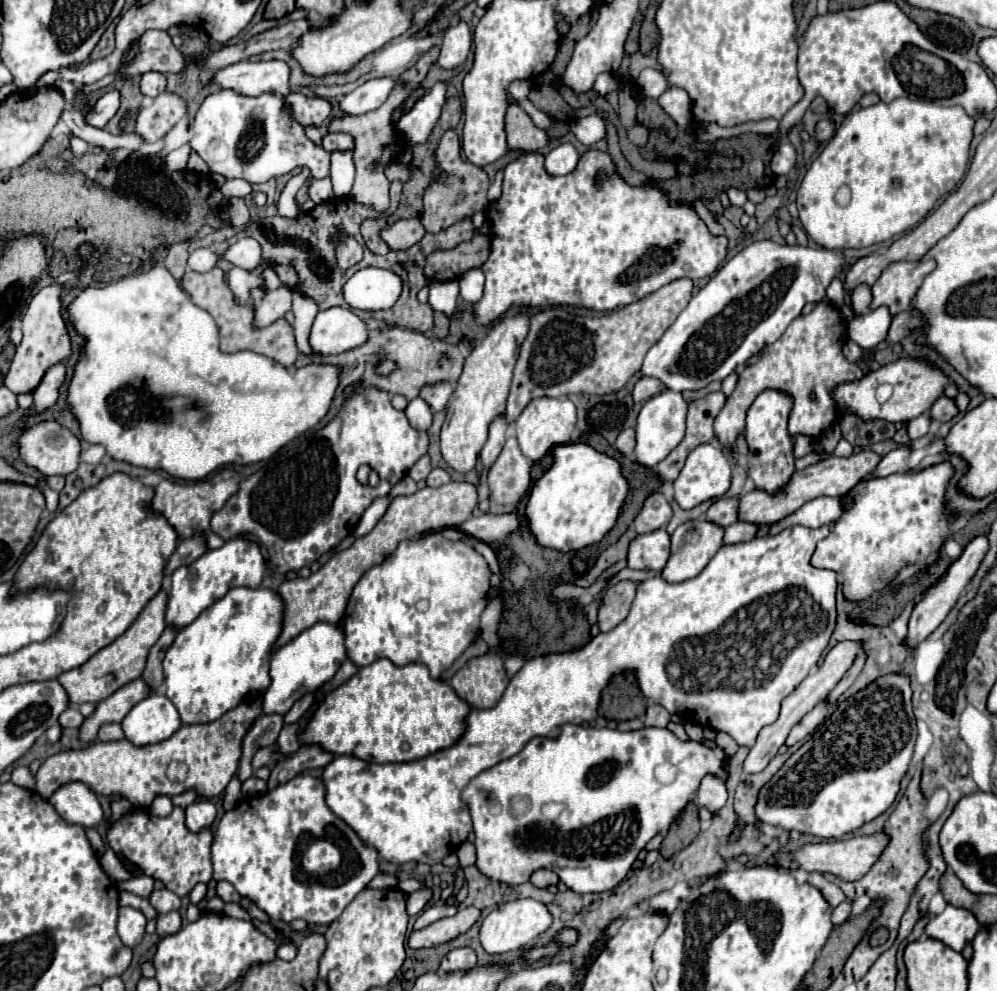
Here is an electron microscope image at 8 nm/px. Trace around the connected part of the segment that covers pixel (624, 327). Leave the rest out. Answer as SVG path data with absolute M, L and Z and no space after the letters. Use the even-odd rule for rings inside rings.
M676 279L662 289L654 291L652 295L644 297L642 301L630 303L622 309L616 309L610 315L602 317L584 317L570 313L566 307L552 307L552 309L542 309L530 319L530 333L524 339L518 361L514 367L514 379L506 403L506 421L514 423L518 415L524 411L524 407L540 397L564 397L570 393L594 393L594 395L604 395L622 389L628 379L640 369L644 355L648 349L664 335L664 331L676 321L680 311L688 305L692 299L692 279Z

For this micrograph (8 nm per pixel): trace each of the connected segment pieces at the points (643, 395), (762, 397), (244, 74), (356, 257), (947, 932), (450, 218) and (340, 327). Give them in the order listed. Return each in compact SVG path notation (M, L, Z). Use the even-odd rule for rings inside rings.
M642 377L636 381L636 385L632 389L632 399L634 399L634 403L642 403L642 401L658 395L662 389L664 389L664 383L660 379Z
M766 389L762 391L748 409L744 437L748 443L748 479L752 479L754 487L766 491L770 495L778 493L778 489L790 483L790 475L794 475L796 457L794 457L794 437L788 431L788 417L792 411L794 399L786 391Z
M238 61L222 67L212 75L212 83L220 89L238 91L238 95L256 97L260 93L288 95L288 65L284 61Z
M346 239L346 243L336 249L336 259L342 271L354 267L360 261L360 243L356 243L354 239Z
M948 905L944 913L934 915L926 927L926 933L930 937L946 943L958 953L962 953L962 949L974 941L974 935L978 931L980 931L980 923L974 917L974 913L966 909L958 909L954 905Z
M446 131L444 137L440 139L436 155L434 155L434 163L436 163L438 177L430 183L430 187L424 193L424 213L422 213L422 223L424 223L426 231L430 231L430 233L438 233L440 229L454 225L456 221L460 221L464 217L472 217L474 213L482 211L488 203L486 193L488 193L488 185L490 185L490 179L482 171L482 167L462 161L460 141L454 131Z
M330 307L316 315L310 331L310 347L316 353L344 353L368 339L366 323L350 309Z

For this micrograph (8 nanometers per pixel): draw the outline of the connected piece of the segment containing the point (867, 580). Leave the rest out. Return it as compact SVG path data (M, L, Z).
M942 463L918 473L894 473L884 479L858 483L848 495L854 499L852 507L844 511L844 515L834 523L830 535L818 543L812 555L812 565L836 571L840 575L840 583L844 583L846 597L852 601L862 601L886 587L906 565L922 565L936 561L944 535L952 525L952 521L944 515L944 491L950 477L952 465Z

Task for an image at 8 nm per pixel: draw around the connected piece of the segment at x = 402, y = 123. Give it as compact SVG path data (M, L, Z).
M444 81L436 83L420 101L416 101L410 113L400 117L400 121L396 123L396 131L404 137L406 143L416 145L428 139L432 127L440 117L440 109L446 101L446 87L448 83Z

